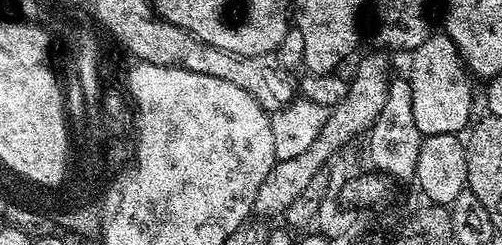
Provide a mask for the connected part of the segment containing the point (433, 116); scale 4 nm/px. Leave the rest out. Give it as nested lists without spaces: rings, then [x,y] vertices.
[[[435,37],[426,39],[426,43],[411,50],[411,57],[412,66],[406,70],[406,76],[410,83],[414,123],[418,123],[420,134],[424,137],[450,135],[451,133],[463,134],[473,120],[473,78],[460,58],[458,47],[450,39]]]

